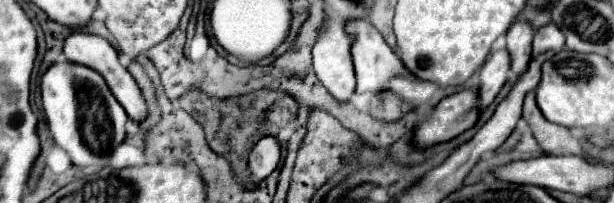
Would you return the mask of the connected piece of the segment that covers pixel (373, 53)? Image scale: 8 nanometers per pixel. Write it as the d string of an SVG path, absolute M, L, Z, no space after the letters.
M368 17L364 19L350 19L346 21L346 33L352 35L352 61L354 61L354 69L356 69L356 93L364 93L364 91L372 91L372 93L380 93L384 89L384 83L398 71L408 73L406 67L402 65L402 61L394 55L394 51L388 47L388 43L382 39L382 35L378 33L378 29L372 25L372 21Z

